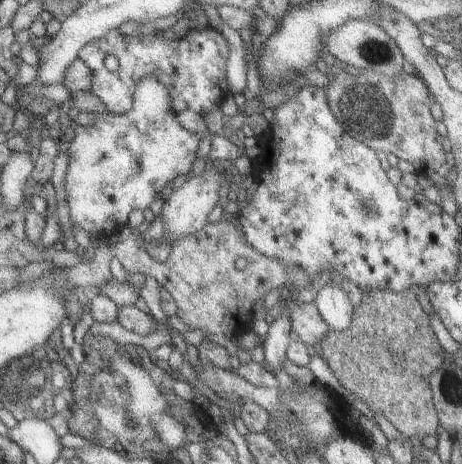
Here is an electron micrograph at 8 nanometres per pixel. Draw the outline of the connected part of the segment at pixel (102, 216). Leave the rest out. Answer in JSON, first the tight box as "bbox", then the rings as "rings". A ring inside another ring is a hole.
{"bbox":[63,77,201,238],"rings":[[[146,77],[137,83],[133,95],[133,105],[123,115],[101,113],[95,115],[95,121],[89,127],[73,125],[75,137],[69,141],[67,147],[67,169],[65,169],[63,189],[68,207],[71,225],[81,228],[91,235],[103,235],[105,238],[118,233],[125,225],[129,213],[133,209],[145,210],[155,207],[155,195],[167,182],[171,182],[180,175],[189,174],[189,169],[195,161],[198,142],[201,137],[191,131],[185,131],[175,123],[175,113],[167,105],[167,91],[159,81]]]}

